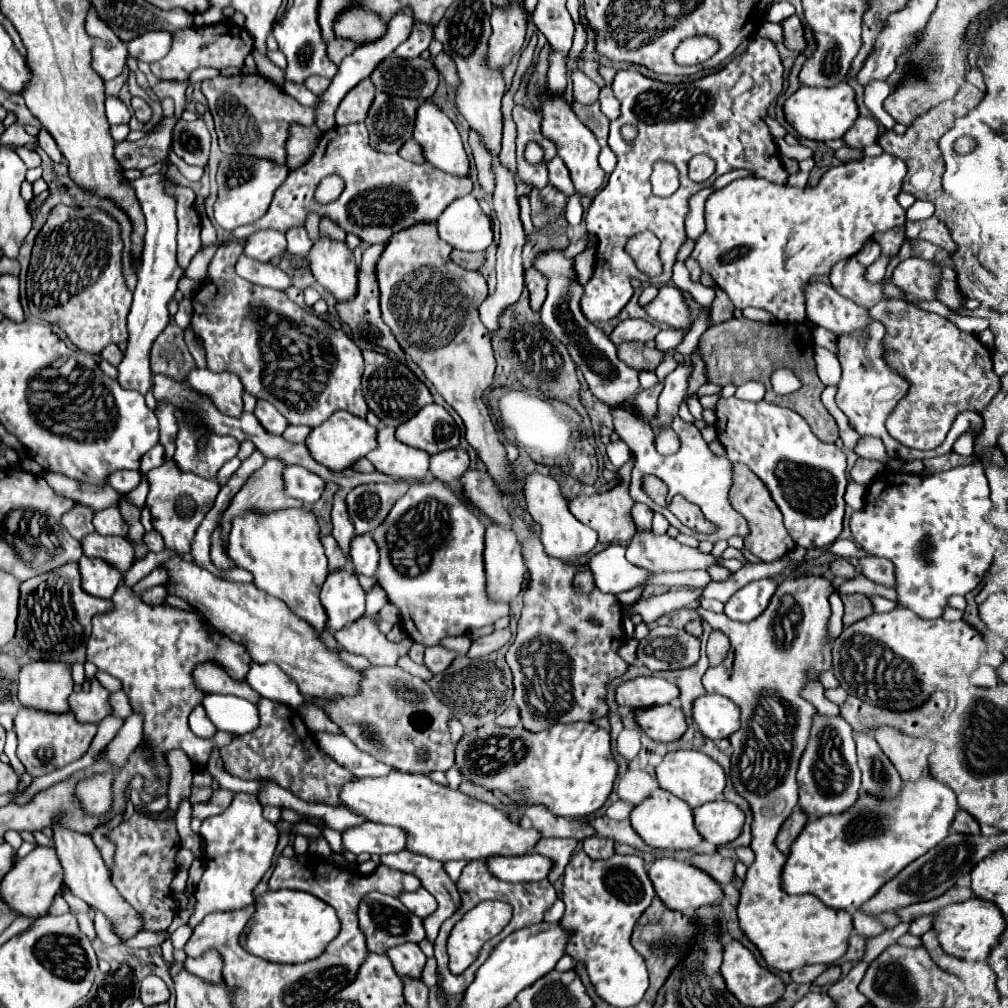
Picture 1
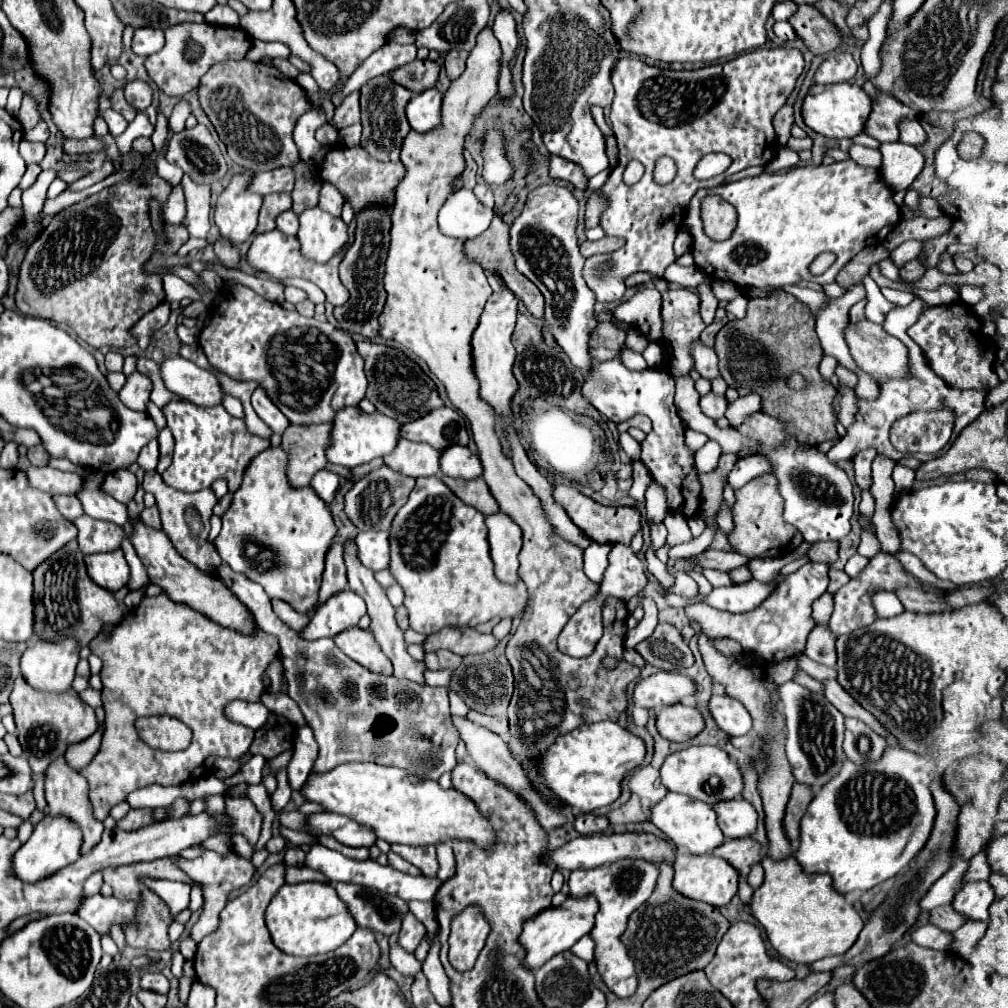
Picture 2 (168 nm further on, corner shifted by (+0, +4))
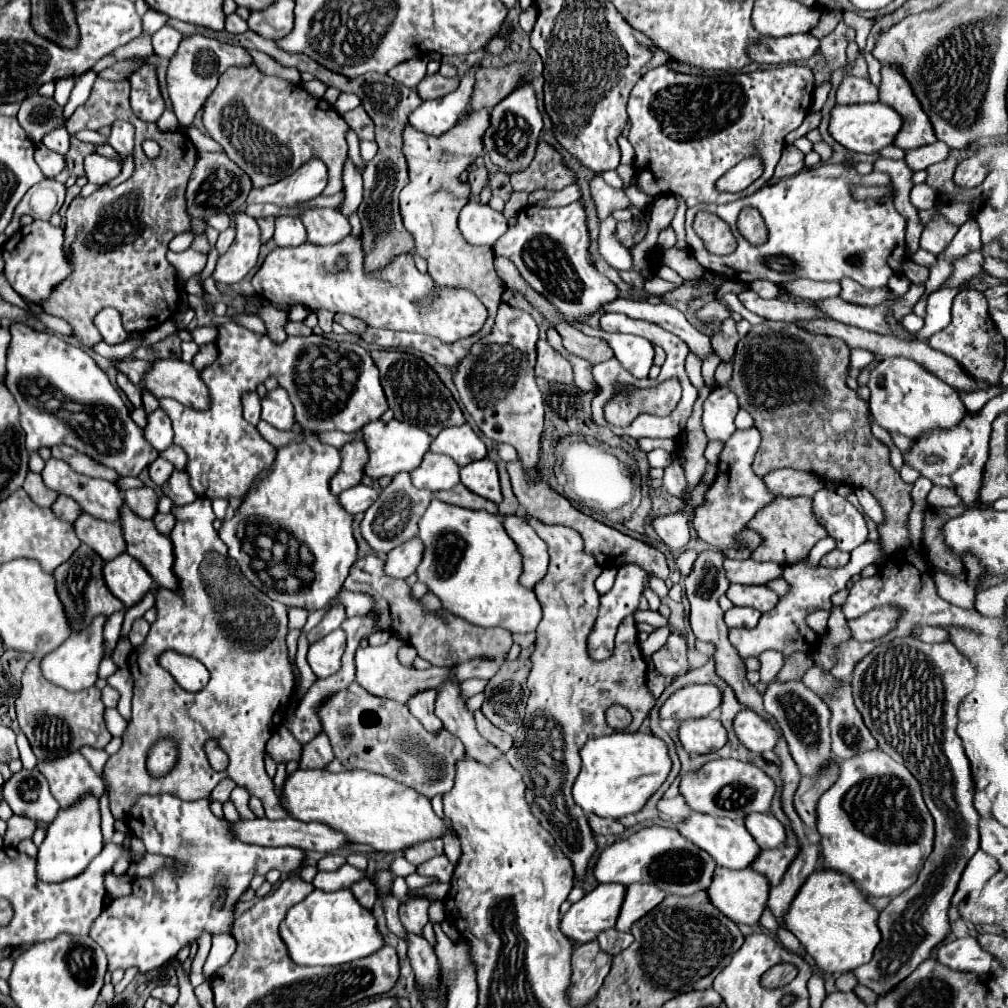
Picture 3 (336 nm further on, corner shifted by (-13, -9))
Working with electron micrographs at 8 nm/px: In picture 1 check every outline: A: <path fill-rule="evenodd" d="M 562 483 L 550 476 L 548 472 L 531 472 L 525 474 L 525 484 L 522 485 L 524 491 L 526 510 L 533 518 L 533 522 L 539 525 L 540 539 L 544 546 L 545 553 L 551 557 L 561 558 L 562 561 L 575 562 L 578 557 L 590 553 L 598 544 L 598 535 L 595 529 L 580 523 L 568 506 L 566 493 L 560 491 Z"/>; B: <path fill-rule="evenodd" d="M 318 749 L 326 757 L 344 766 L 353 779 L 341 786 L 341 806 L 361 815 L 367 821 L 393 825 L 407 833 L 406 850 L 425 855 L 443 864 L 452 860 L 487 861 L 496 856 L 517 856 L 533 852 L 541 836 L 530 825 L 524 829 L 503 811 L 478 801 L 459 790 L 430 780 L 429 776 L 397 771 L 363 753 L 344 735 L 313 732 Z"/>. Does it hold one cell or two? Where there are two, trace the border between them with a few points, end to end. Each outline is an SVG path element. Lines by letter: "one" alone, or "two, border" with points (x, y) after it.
A: one
B: two, border (394, 770), (382, 775), (353, 776)

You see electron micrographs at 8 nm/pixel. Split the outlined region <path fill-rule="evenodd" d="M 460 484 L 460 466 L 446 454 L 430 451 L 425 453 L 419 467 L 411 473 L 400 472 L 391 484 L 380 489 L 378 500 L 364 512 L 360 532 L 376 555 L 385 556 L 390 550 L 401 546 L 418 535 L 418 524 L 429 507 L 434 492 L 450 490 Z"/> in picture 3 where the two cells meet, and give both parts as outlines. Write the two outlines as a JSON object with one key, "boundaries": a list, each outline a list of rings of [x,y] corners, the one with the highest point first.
{"boundaries":[[[[430,451],[425,453],[419,467],[412,470],[412,484],[416,488],[426,489],[432,493],[450,490],[460,484],[460,466],[446,454]]],[[[400,472],[393,477],[391,484],[380,489],[378,500],[364,512],[360,532],[376,555],[385,556],[390,550],[401,546],[418,535],[418,524],[434,498],[434,493],[416,488],[410,473]]]]}

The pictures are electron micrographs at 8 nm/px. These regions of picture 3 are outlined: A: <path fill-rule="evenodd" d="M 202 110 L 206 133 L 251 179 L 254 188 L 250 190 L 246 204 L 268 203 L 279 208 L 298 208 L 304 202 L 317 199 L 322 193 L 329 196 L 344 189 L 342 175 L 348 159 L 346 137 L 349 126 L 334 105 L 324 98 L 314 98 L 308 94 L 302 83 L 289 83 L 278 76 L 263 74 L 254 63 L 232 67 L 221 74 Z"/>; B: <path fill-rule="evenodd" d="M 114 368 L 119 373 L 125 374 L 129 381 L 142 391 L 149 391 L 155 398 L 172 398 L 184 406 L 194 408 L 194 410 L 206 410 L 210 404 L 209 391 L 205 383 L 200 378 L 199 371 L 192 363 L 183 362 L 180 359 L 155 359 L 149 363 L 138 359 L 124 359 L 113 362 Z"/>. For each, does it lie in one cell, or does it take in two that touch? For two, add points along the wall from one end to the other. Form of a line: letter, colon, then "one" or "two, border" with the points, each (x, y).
A: two, border (254, 187), (262, 187), (286, 177), (308, 159), (317, 157), (327, 170), (324, 192)
B: two, border (151, 363), (140, 380), (140, 386)

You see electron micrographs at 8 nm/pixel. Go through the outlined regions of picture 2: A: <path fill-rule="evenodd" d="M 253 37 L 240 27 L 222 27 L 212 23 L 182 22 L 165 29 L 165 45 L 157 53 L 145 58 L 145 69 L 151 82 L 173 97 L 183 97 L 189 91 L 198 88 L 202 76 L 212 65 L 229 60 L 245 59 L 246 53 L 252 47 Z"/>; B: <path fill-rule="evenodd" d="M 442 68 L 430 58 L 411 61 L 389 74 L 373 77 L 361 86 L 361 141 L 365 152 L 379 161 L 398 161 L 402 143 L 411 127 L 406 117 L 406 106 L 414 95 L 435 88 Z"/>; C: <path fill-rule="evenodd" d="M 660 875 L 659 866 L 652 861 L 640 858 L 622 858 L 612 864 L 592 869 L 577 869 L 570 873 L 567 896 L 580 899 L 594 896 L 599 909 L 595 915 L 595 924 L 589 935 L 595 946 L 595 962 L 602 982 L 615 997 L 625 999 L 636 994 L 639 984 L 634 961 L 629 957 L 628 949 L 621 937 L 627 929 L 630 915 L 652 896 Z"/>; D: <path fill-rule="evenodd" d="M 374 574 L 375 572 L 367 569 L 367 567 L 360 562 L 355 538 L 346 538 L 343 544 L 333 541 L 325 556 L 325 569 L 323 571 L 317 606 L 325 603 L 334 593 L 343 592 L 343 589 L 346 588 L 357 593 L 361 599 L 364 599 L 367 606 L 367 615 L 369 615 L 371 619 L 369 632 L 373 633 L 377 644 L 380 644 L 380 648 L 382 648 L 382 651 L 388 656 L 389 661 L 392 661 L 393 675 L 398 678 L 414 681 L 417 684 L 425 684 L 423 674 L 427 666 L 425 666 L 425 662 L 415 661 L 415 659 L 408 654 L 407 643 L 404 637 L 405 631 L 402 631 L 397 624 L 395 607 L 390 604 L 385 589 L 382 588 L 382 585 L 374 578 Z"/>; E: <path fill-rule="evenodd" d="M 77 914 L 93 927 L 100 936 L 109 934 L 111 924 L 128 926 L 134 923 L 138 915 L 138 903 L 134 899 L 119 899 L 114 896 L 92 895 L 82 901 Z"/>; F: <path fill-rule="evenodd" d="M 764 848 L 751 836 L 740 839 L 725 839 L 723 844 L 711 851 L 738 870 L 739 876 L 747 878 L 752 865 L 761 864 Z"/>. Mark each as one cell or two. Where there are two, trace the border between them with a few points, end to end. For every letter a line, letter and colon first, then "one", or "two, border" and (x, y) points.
A: one
B: two, border (389, 74), (393, 80), (408, 88), (414, 94)
C: one
D: two, border (343, 544), (344, 575), (349, 587)
E: one
F: one

